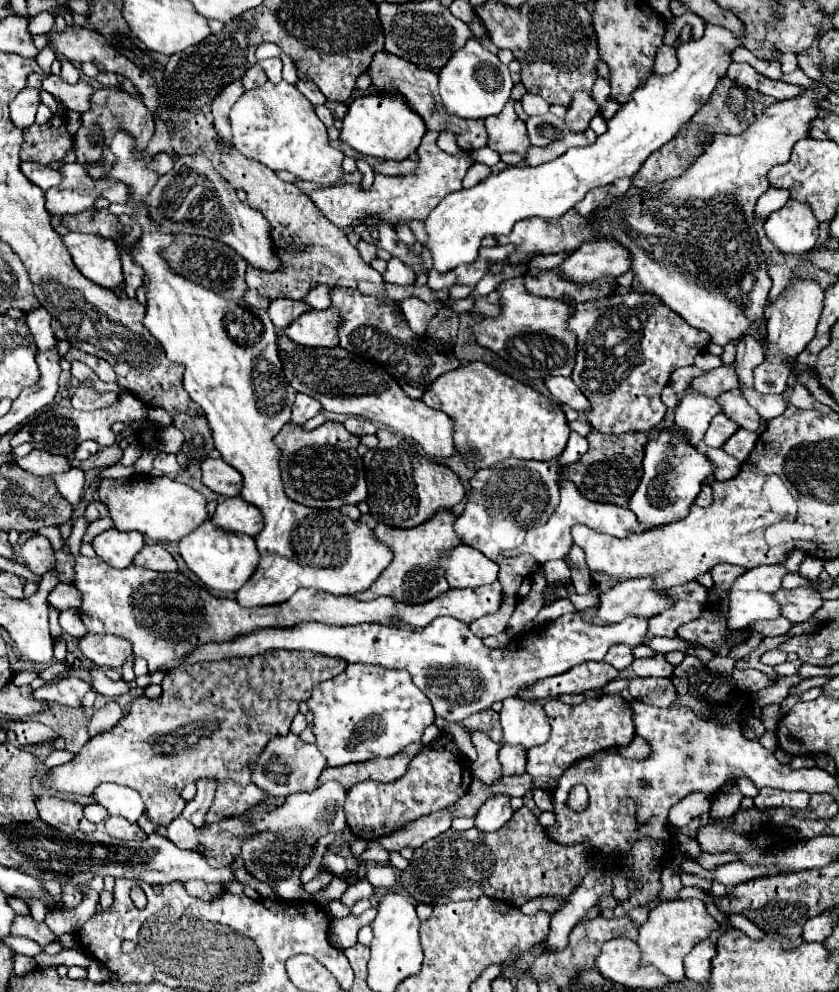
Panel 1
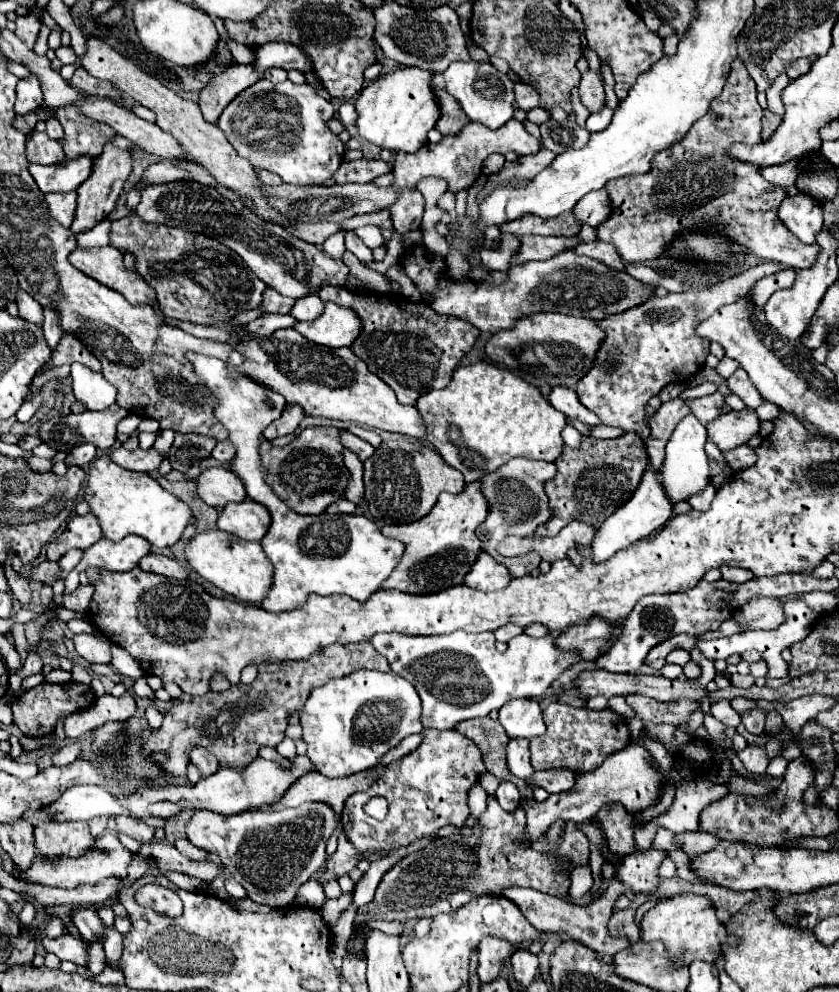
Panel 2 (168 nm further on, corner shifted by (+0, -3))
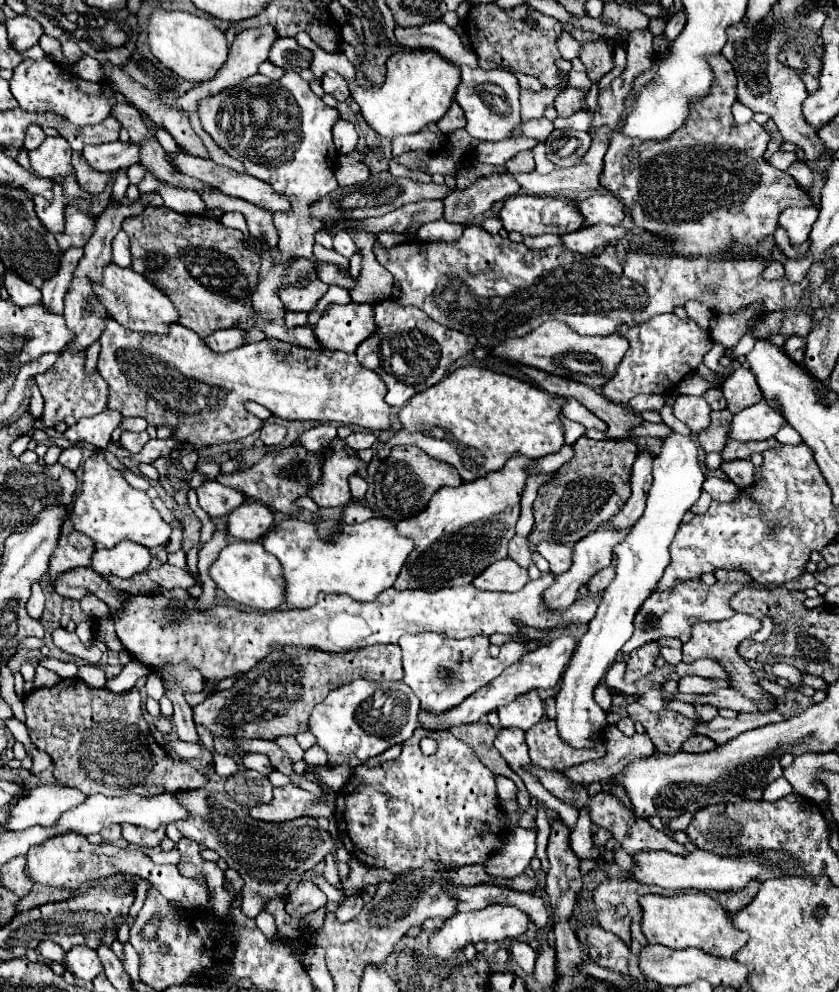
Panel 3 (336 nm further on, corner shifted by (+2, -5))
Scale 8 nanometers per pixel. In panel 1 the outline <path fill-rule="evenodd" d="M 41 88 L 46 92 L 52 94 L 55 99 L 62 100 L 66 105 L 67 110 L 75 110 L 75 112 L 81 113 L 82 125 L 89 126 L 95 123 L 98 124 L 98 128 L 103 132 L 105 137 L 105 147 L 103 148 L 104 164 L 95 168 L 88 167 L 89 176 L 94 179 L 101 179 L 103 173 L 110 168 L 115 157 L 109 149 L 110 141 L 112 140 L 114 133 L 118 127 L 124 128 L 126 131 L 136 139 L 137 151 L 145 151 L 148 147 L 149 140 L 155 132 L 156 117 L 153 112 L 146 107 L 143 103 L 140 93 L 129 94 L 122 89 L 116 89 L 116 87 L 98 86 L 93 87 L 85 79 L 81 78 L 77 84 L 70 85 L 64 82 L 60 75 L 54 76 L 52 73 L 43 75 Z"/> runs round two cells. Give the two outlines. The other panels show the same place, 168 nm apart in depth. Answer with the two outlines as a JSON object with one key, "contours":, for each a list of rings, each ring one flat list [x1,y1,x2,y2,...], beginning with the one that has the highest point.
{"contours":[[[52,73,43,75,41,88,52,94,55,99,62,100,67,110,87,112,90,109,90,97,93,96,95,87,81,78,77,84,70,85,64,82,60,75]],[[98,86,95,87,93,96,90,97,90,109,87,112,81,112,82,125,89,126,95,123,98,124,98,128,103,132,105,137,105,147,103,148,103,159,104,164,97,166,95,168,88,167,89,176,94,179,101,179,103,173,110,168,111,163,113,163,115,157,109,149,110,141,112,140,114,133,118,127,124,128,126,131,136,139,136,149,137,151,145,151,148,147,149,140,155,132,156,117,154,117,153,112,146,107,143,103,140,93,129,94,122,89,116,89,116,87,108,86]]]}

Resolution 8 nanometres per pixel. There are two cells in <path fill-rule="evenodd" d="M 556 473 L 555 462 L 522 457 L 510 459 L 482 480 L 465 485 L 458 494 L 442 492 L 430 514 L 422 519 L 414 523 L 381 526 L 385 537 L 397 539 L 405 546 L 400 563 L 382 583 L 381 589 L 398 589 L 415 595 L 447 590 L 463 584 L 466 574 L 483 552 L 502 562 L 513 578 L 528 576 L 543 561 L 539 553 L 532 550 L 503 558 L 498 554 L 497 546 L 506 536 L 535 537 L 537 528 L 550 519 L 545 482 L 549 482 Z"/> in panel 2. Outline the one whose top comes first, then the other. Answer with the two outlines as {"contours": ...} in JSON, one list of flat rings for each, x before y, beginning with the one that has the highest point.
{"contours":[[[518,457,510,459,510,462,501,465,496,471,491,471,482,477,481,482,484,497,488,500,489,513,477,530,477,537,481,537,485,552,492,555,496,561,502,562,510,570,513,578,528,576,530,571,538,568,543,560,534,550,512,558,503,558,503,555,498,554,497,546,506,536,535,537,537,528,542,527,550,519,551,511,545,492,545,482,549,482,556,473,555,462]],[[477,480,465,485,458,494,442,492,430,514,414,523,381,526,385,537,397,539,405,546,400,563,382,583,381,589,398,589,422,595,463,584,473,563,485,552,481,537,477,537,477,530,488,513,488,500,484,497,482,482]]]}

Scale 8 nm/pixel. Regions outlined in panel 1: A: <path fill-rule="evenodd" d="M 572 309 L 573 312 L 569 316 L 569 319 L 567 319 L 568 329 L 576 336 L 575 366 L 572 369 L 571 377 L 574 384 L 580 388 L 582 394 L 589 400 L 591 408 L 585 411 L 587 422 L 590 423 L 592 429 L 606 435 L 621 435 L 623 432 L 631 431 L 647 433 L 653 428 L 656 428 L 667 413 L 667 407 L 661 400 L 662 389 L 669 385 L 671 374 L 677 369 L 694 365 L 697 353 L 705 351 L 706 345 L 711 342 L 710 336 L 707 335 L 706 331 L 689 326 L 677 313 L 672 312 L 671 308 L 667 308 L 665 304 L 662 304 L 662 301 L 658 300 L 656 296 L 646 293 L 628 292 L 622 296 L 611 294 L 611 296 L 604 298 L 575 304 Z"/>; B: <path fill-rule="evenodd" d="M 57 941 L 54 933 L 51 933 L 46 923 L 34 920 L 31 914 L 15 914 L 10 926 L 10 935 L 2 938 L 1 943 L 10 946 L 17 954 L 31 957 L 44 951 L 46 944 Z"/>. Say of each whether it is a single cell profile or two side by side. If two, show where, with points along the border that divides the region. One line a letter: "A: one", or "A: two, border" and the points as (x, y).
A: one
B: two, border (10, 935), (27, 936), (43, 947)

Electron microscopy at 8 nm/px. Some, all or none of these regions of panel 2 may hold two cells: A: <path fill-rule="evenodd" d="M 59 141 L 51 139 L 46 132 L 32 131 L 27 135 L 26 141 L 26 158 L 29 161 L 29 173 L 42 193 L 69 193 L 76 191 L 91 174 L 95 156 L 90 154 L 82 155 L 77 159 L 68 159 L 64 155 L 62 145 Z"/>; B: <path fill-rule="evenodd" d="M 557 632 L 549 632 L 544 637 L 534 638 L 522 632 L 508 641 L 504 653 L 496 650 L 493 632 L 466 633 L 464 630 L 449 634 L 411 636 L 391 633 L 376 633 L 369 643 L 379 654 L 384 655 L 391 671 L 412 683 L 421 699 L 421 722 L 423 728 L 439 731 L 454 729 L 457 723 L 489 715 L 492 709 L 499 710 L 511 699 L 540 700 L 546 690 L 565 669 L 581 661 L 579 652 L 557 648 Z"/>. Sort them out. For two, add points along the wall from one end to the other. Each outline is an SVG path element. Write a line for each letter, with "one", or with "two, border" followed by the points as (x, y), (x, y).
A: two, border (66, 158), (53, 164), (29, 164)
B: one

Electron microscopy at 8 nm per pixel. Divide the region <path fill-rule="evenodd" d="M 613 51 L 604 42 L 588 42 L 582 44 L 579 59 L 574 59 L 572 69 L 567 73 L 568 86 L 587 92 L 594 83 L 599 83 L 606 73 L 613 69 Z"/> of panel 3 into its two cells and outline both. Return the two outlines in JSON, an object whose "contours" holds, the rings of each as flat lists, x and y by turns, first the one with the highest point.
{"contours":[[[588,42,582,44,579,61,584,64,589,80,599,83,606,73,613,69,613,51,604,42]],[[574,59,572,62,572,69,570,73,567,73,568,86,573,89,579,89,580,91,587,92,592,86,592,82,587,77,584,64,579,59]]]}

